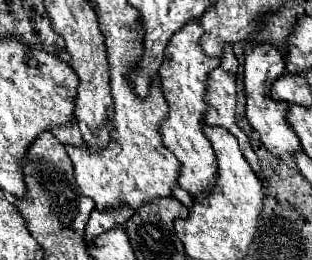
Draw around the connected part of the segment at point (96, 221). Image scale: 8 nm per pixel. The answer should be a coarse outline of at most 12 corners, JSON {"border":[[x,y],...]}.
{"border":[[131,209],[93,211],[85,241],[119,227],[133,215]]}

